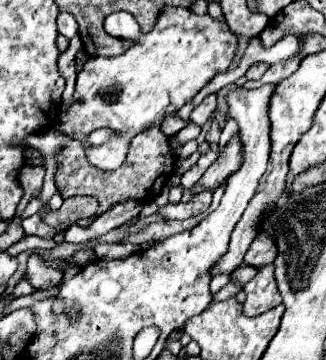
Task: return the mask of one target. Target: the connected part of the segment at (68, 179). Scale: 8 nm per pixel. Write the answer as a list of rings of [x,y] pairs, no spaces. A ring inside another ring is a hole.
[[[148,127],[146,131],[138,133],[132,139],[130,151],[126,161],[116,169],[116,171],[100,171],[92,165],[88,165],[86,157],[84,157],[84,147],[78,141],[68,141],[64,143],[58,151],[56,151],[56,187],[60,191],[60,195],[72,197],[72,195],[92,195],[98,199],[100,207],[96,211],[94,217],[88,219],[78,219],[80,227],[90,227],[94,223],[94,219],[102,213],[106,213],[110,207],[134,199],[140,203],[152,201],[164,187],[164,183],[168,181],[168,177],[174,173],[174,165],[176,165],[176,155],[168,143],[168,137],[160,131],[160,127]]]

